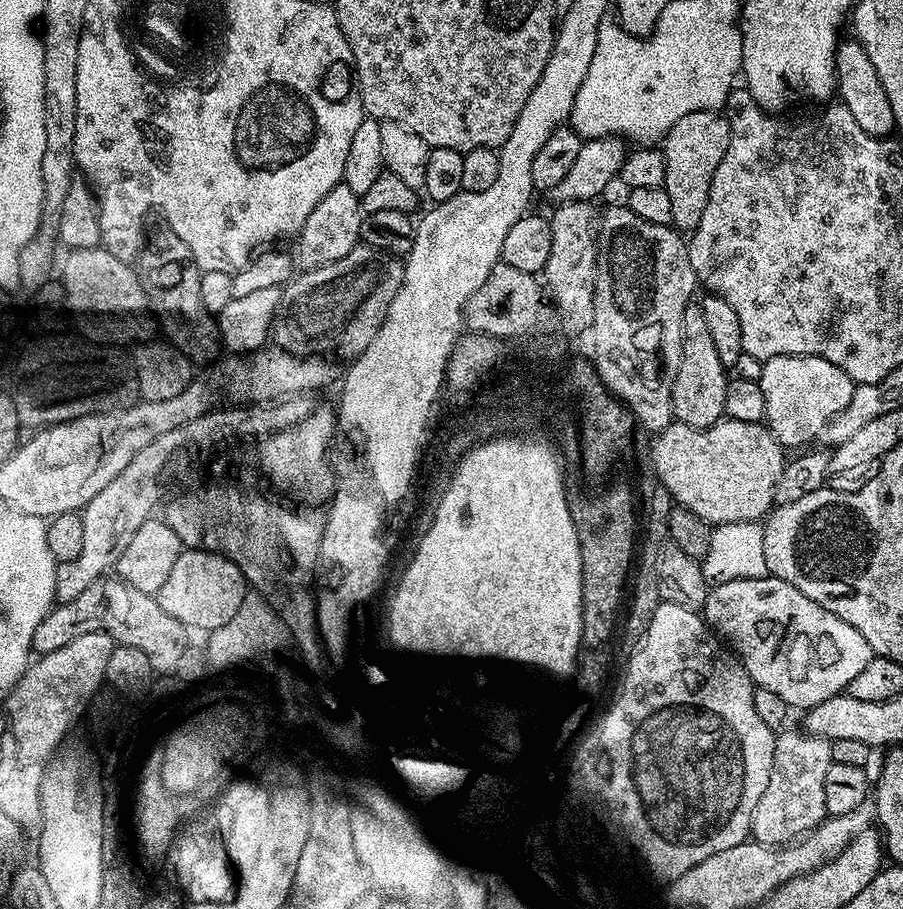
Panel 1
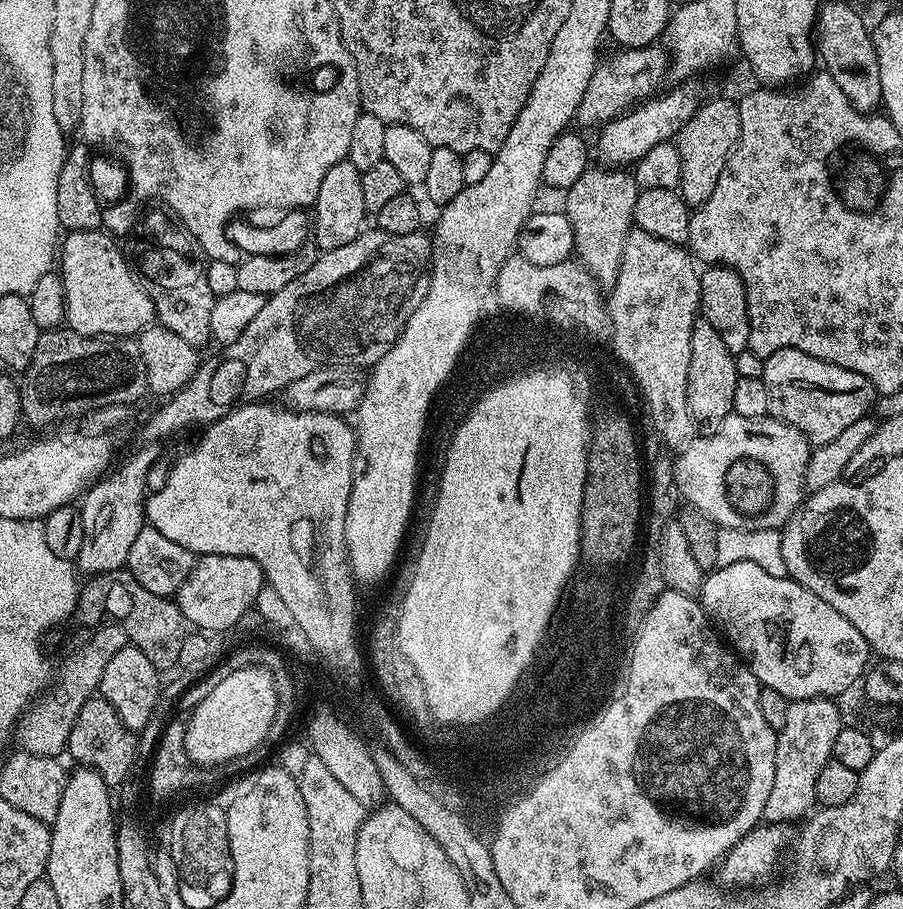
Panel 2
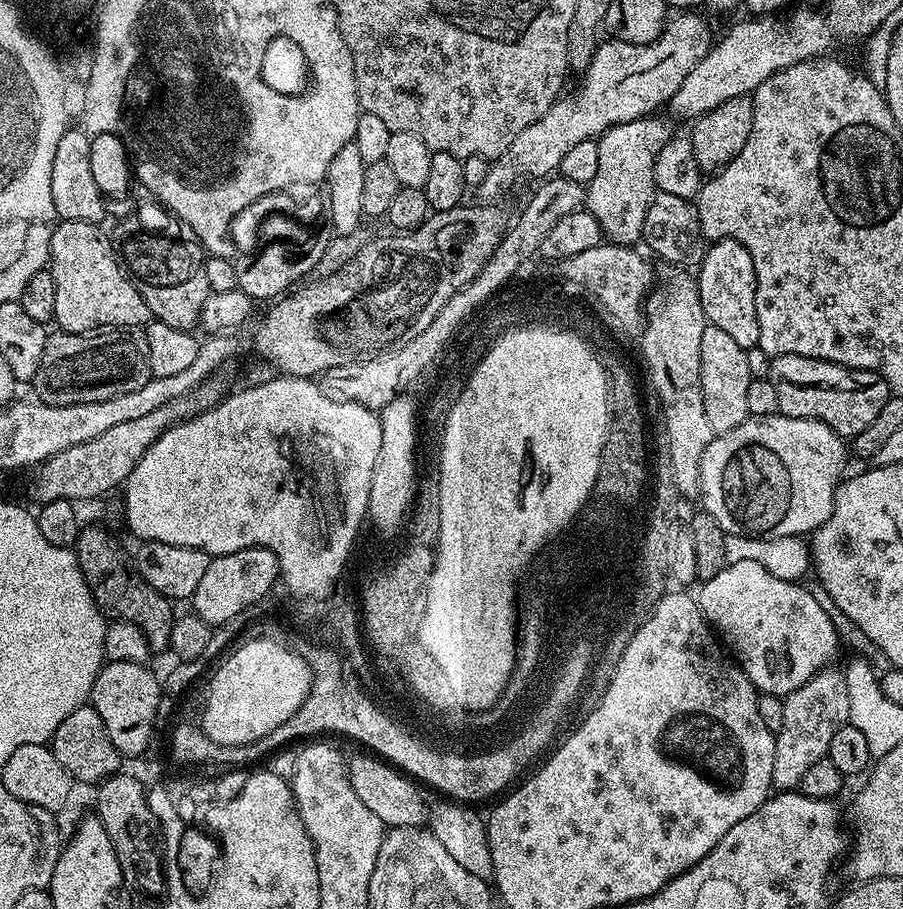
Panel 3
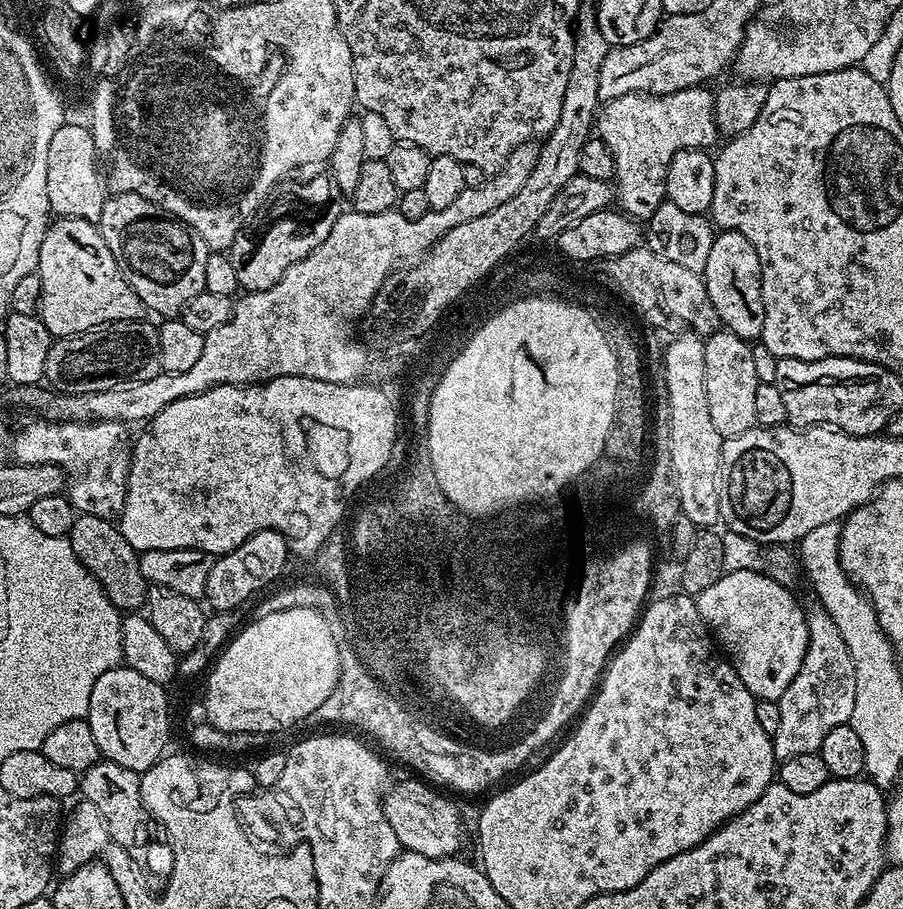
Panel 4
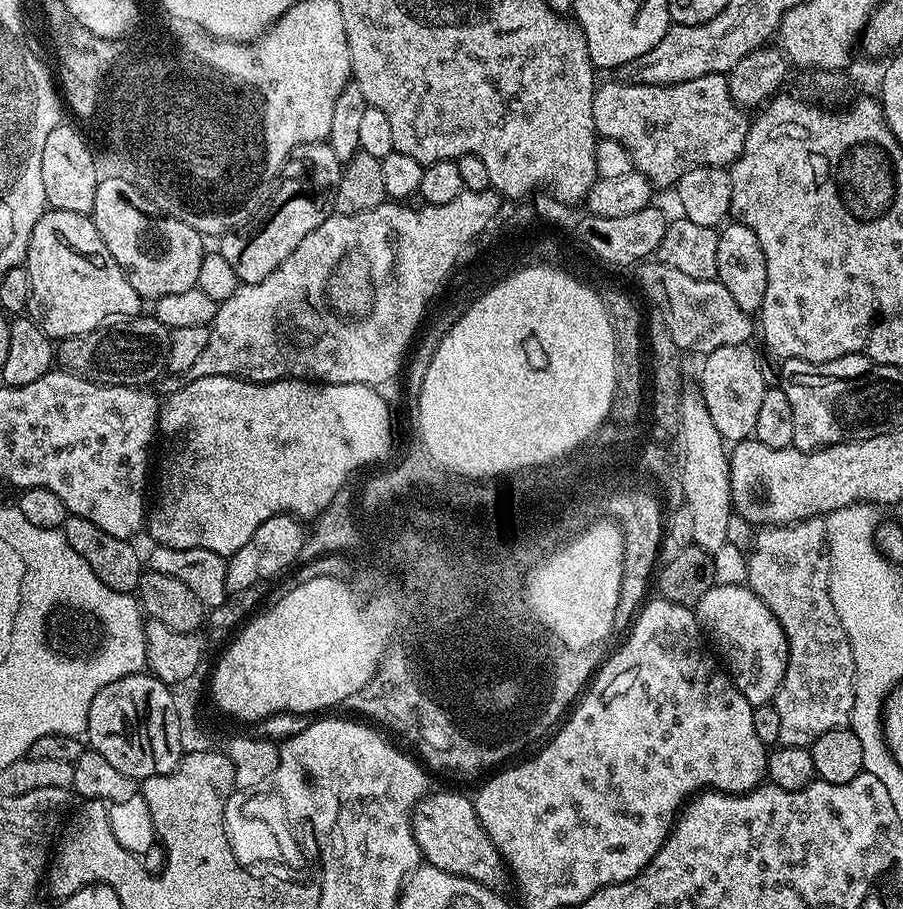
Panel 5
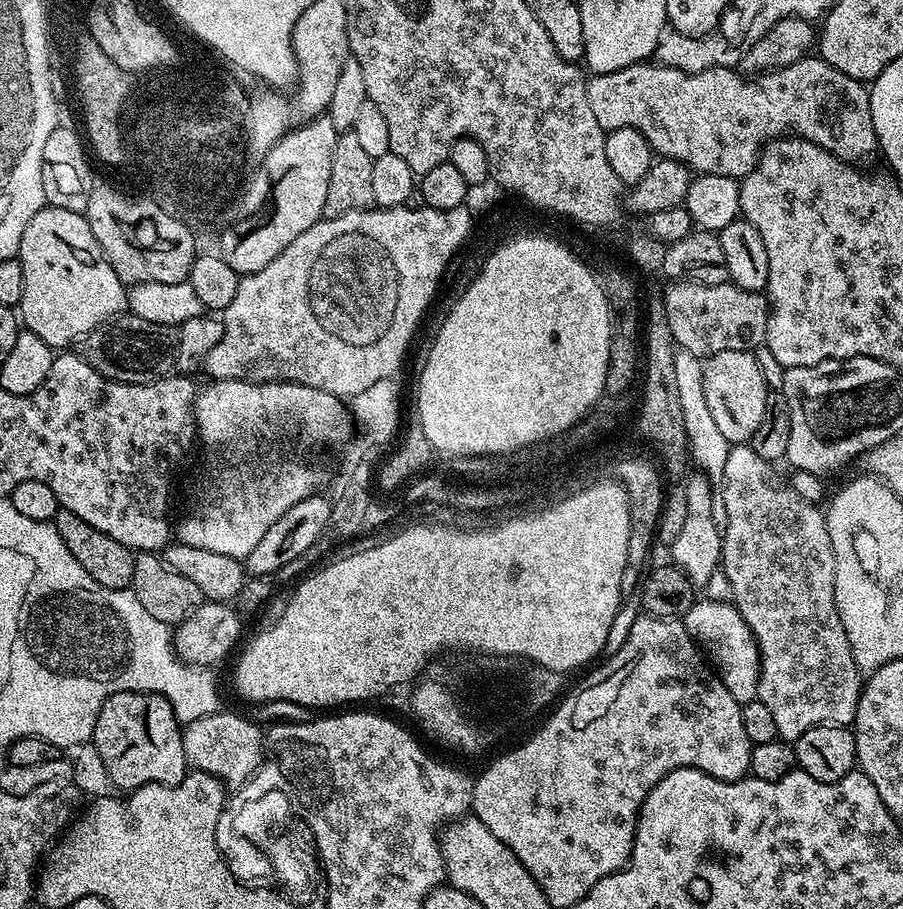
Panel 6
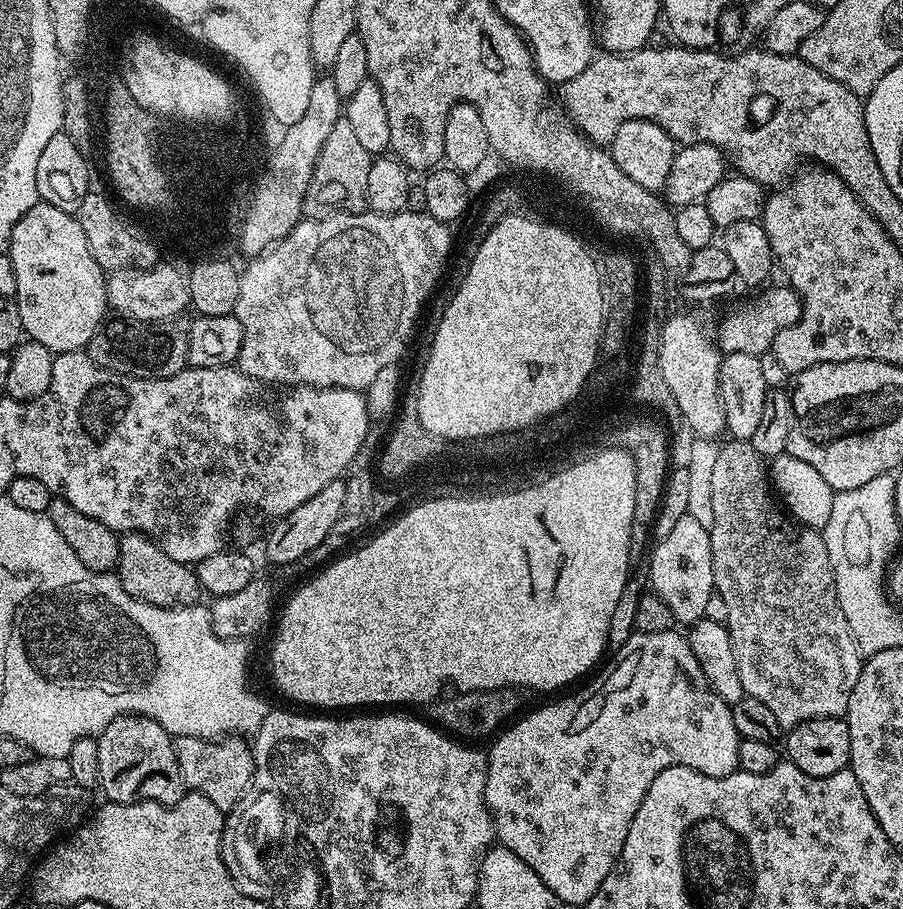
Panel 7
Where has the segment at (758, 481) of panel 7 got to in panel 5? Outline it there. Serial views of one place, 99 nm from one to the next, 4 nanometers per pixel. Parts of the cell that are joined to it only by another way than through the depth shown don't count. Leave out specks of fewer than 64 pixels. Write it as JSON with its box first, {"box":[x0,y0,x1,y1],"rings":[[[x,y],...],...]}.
{"box":[746,518,854,748],"rings":[[[820,518],[793,520],[791,524],[764,526],[757,532],[760,533],[752,540],[752,553],[749,551],[746,556],[748,563],[746,584],[775,614],[788,639],[786,674],[782,678],[780,688],[776,691],[774,701],[778,718],[782,718],[782,726],[778,730],[780,744],[807,748],[819,736],[826,734],[826,730],[845,727],[851,721],[854,706],[852,685],[854,654],[850,654],[850,642],[846,638],[846,630],[842,630],[842,622],[838,622],[834,602],[830,602],[824,522]]]}

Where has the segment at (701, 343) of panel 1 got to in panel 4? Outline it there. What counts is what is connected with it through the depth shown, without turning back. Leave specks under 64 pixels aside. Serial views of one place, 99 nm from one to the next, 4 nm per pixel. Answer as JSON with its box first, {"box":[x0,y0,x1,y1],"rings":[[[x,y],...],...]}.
{"box":[704,330,761,438],"rings":[[[717,330],[704,340],[704,357],[706,358],[706,406],[710,406],[710,418],[714,421],[714,430],[718,430],[721,438],[727,438],[757,427],[754,402],[758,399],[758,386],[761,383],[757,372],[754,371],[752,344],[738,338],[738,334]]]}

